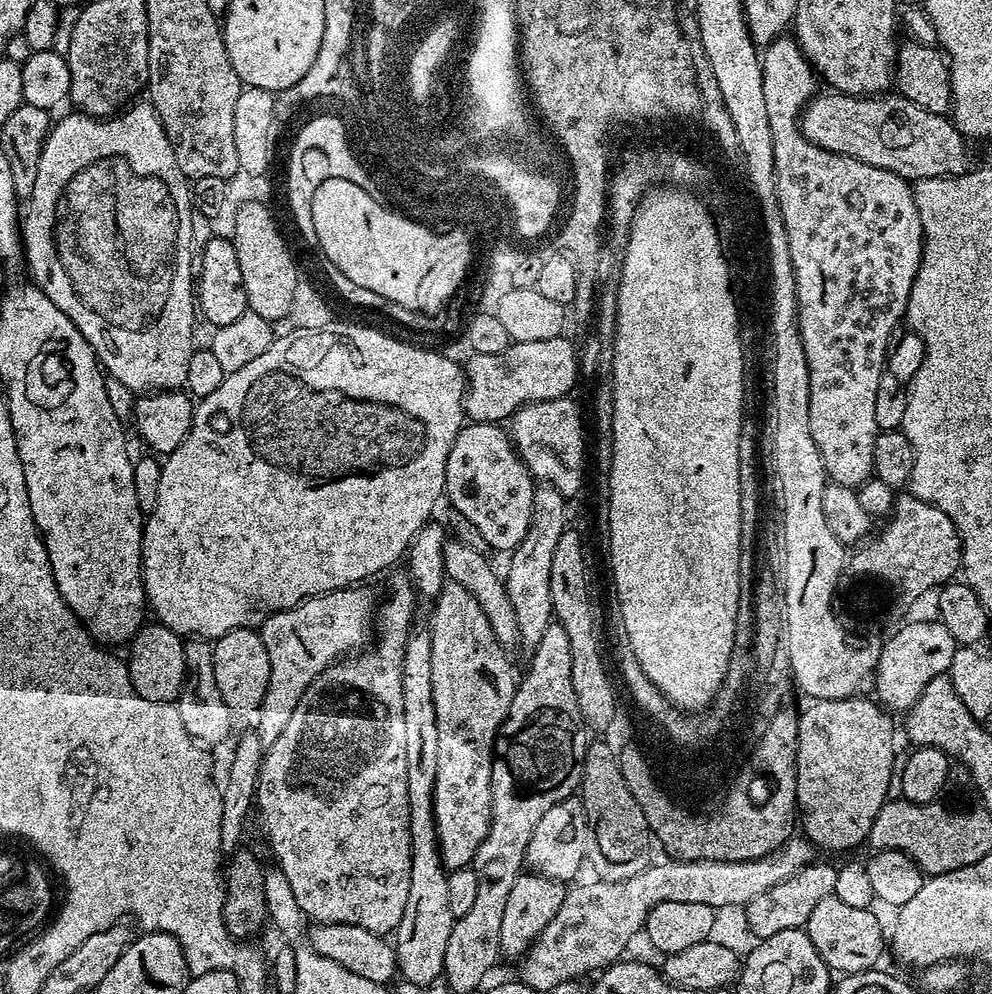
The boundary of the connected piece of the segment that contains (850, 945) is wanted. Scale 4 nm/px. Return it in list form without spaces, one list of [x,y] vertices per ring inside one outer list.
[[[834,894],[822,898],[822,902],[814,906],[806,931],[810,942],[814,942],[814,950],[822,954],[833,973],[865,972],[881,963],[880,955],[886,952],[886,932],[880,929],[880,920],[874,913],[872,908],[849,906]]]

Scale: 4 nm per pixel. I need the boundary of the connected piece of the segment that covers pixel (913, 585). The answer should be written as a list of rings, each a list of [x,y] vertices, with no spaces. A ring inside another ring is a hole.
[[[911,494],[897,495],[892,515],[887,517],[884,529],[861,543],[851,553],[850,568],[879,572],[880,576],[894,580],[904,594],[928,592],[949,583],[952,576],[961,571],[962,546],[960,535],[946,514],[938,506],[922,502],[922,498]],[[872,540],[872,541],[871,541]],[[869,543],[869,544],[868,544]],[[932,588],[932,589],[931,589]]]

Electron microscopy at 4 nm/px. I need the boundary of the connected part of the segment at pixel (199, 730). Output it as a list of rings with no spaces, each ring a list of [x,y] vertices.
[[[188,638],[184,643],[184,681],[180,686],[180,693],[174,701],[178,710],[178,718],[182,718],[182,726],[186,726],[186,734],[190,734],[192,739],[201,745],[220,744],[228,735],[231,737],[232,720],[234,714],[222,702],[222,694],[218,694],[218,682],[214,682],[214,658],[212,657],[212,644],[203,638]]]

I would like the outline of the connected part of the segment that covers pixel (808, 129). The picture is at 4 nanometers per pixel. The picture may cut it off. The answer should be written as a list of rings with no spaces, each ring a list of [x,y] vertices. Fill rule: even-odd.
[[[828,90],[825,93],[825,96],[813,95],[805,104],[798,121],[800,133],[818,147],[830,150],[834,154],[858,158],[858,162],[866,162],[866,166],[878,166],[878,170],[890,170],[909,182],[939,176],[961,176],[962,173],[969,171],[969,141],[956,129],[956,125],[947,115],[930,114],[930,110],[914,106],[910,98],[899,94],[845,96],[843,92],[835,90]]]

